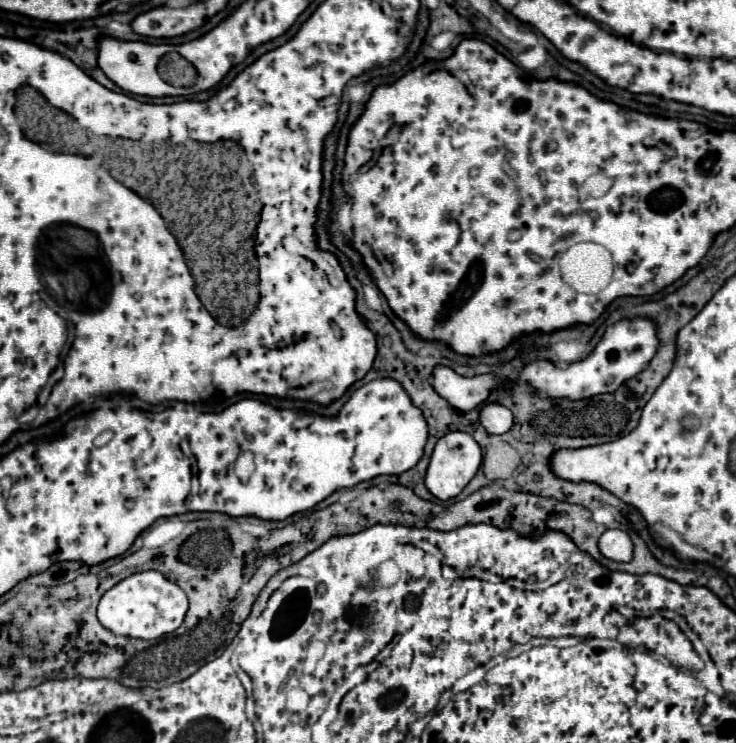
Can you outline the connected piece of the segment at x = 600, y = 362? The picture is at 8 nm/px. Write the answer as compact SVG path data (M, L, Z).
M622 319L606 329L596 349L582 361L570 363L566 369L556 367L550 359L536 359L520 369L520 381L526 383L542 399L590 399L594 395L615 392L624 382L643 371L658 349L658 327L652 319Z

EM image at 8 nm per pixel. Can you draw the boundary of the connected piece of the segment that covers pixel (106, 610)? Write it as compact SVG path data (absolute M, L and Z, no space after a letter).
M142 571L112 587L98 605L98 619L106 629L178 629L188 611L186 593L158 571Z

